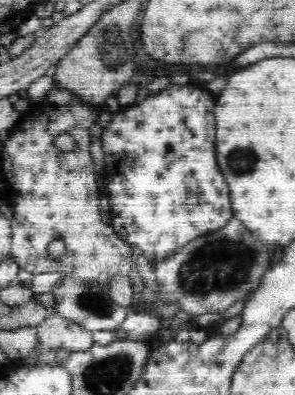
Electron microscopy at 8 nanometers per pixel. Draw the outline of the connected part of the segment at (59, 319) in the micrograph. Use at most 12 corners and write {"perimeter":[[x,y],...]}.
{"perimeter":[[54,312],[37,324],[40,348],[87,350],[93,333]]}

